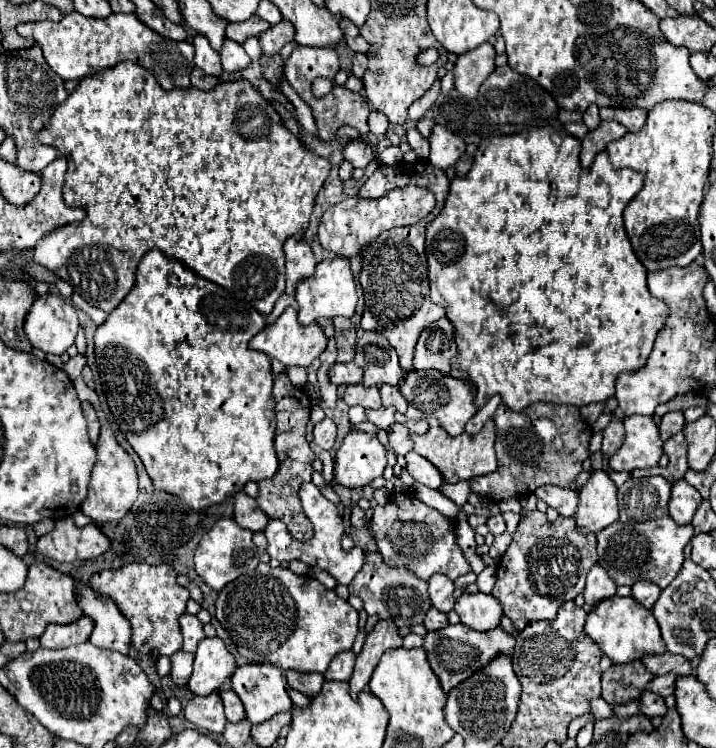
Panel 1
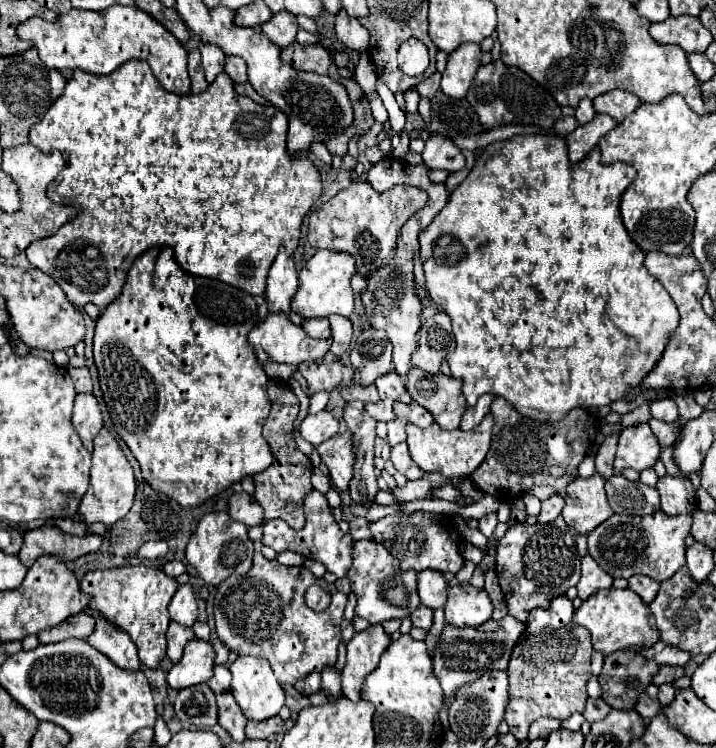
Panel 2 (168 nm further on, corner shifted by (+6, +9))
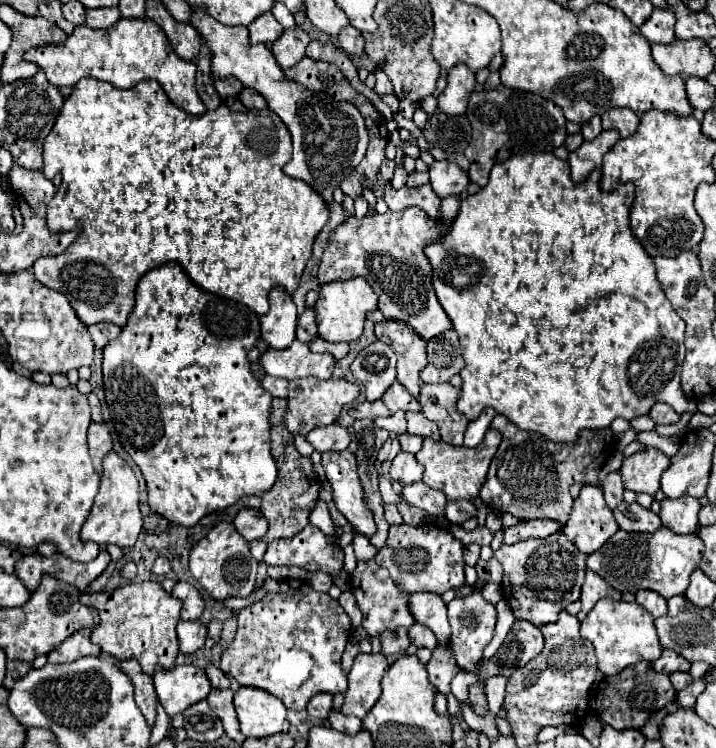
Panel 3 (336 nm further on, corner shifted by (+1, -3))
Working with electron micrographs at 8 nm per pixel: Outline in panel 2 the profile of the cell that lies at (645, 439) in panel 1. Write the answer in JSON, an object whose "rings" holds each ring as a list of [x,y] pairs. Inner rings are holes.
{"rings":[[[649,424],[623,428],[615,454],[615,470],[633,468],[637,472],[655,466],[659,458],[659,442]]]}

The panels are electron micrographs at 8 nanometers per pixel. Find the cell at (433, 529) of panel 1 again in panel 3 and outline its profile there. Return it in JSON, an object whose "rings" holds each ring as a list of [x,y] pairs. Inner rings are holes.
{"rings":[[[424,524],[422,528],[412,528],[412,532],[408,532],[408,528],[402,528],[402,530],[398,530],[398,534],[394,534],[394,538],[396,536],[400,540],[398,548],[402,548],[402,550],[380,550],[374,560],[378,566],[382,566],[390,572],[390,576],[400,592],[444,594],[446,590],[464,584],[464,560],[462,560],[464,544],[460,540],[456,540],[448,530]]]}

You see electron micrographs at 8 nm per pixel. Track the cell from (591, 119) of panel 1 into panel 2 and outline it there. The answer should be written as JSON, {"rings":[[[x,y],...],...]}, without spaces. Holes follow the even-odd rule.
{"rings":[[[583,98],[583,100],[579,102],[577,110],[575,110],[575,118],[579,120],[579,124],[587,124],[593,116],[595,116],[595,110],[593,110],[591,100],[585,100],[585,98]]]}

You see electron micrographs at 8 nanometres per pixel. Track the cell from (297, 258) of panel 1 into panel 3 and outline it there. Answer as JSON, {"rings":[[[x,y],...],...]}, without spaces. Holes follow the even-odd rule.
{"rings":[[[282,288],[272,290],[268,300],[270,310],[260,318],[260,340],[270,348],[288,348],[296,338],[296,306]]]}

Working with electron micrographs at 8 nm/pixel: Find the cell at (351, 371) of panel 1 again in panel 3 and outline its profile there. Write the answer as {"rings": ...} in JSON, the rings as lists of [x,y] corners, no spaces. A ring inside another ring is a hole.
{"rings":[[[296,378],[288,382],[288,410],[284,414],[284,426],[288,428],[290,434],[300,434],[306,436],[312,428],[324,426],[324,424],[334,424],[340,410],[356,400],[360,394],[358,384],[348,382],[346,378],[330,378],[330,380],[316,380],[316,378]]]}

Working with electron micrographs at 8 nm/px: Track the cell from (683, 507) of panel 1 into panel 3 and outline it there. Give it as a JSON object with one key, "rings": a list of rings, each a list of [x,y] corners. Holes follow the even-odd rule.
{"rings":[[[684,496],[676,500],[664,498],[660,520],[662,526],[670,528],[676,534],[694,534],[698,528],[698,512],[700,512],[700,502],[692,496]]]}

